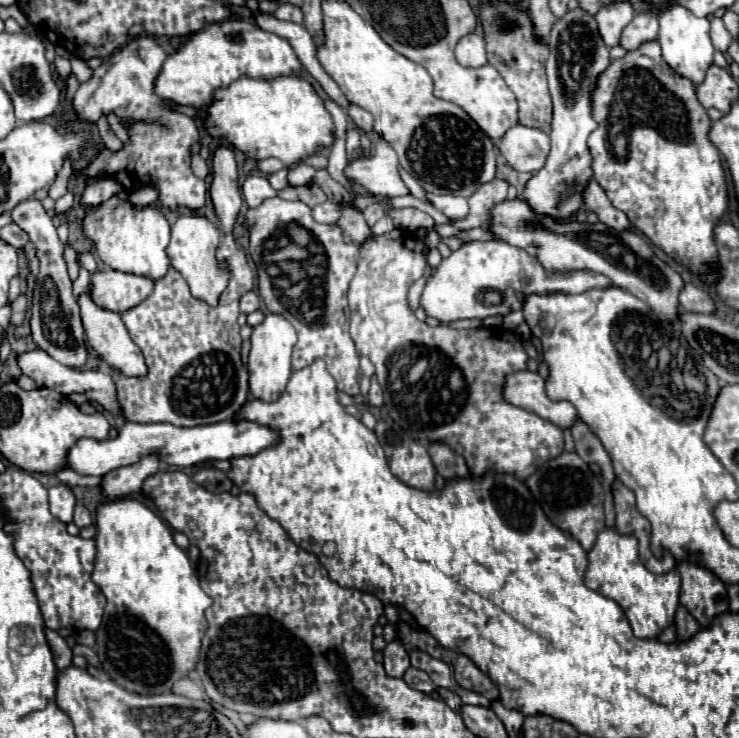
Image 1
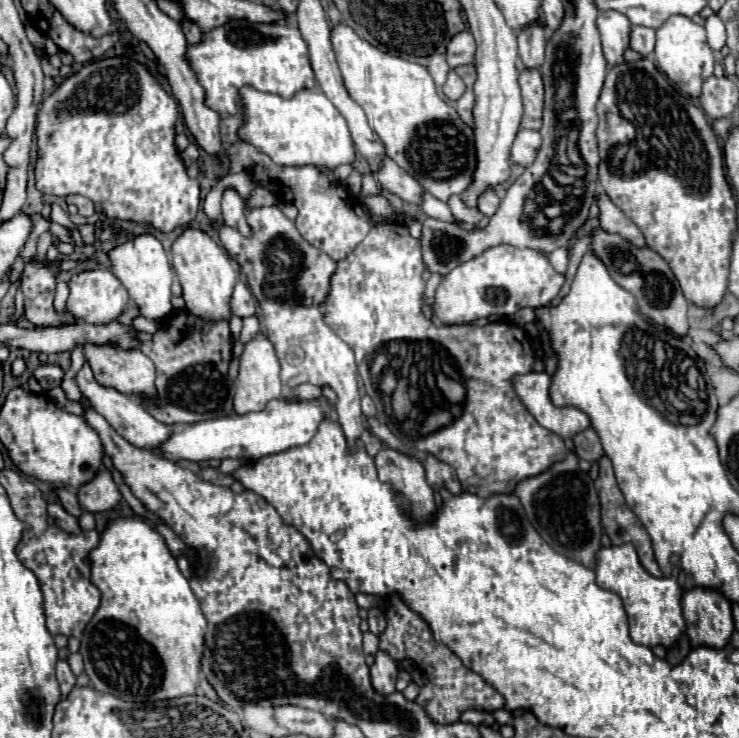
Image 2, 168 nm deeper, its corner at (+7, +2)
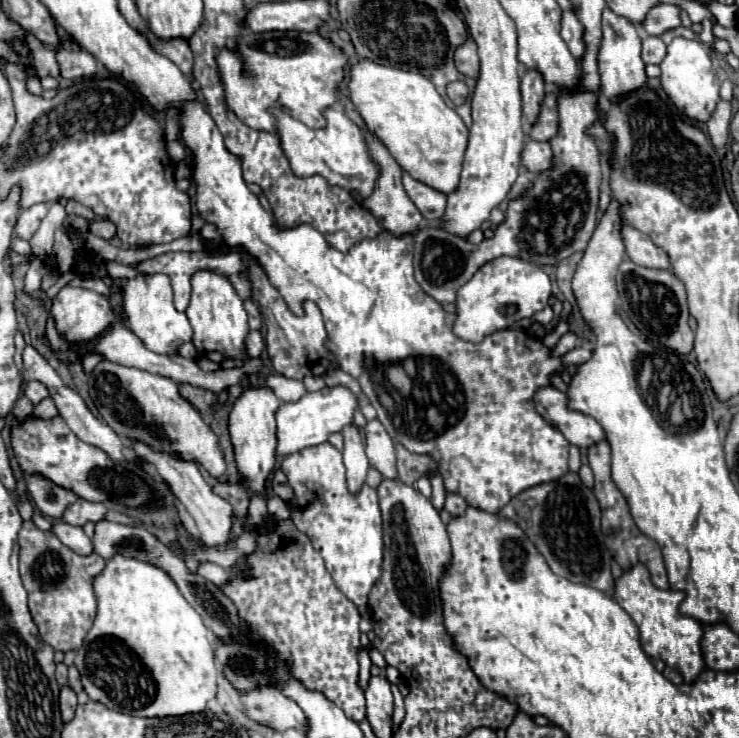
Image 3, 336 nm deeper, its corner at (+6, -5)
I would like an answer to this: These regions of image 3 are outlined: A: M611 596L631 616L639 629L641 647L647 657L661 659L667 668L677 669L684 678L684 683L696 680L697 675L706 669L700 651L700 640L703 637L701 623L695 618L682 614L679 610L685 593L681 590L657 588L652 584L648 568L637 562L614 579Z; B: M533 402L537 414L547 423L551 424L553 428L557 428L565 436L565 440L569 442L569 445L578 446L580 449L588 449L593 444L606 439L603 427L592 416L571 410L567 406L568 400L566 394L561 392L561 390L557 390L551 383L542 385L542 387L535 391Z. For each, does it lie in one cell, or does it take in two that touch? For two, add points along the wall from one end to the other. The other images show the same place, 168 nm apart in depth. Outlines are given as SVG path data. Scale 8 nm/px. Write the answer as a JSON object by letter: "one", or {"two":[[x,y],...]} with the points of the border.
{"A":"one","B":"one"}

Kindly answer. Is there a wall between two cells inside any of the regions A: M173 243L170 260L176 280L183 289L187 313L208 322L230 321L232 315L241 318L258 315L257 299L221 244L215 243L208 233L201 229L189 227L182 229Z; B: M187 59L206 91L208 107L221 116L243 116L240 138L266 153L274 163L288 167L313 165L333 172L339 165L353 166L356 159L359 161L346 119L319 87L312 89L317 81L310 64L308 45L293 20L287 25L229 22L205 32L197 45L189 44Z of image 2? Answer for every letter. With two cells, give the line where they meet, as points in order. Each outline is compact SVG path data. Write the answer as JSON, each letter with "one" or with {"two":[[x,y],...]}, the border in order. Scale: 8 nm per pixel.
{"A":{"two":[[240,277],[230,293],[230,307],[233,314]]},"B":{"two":[[311,89],[302,88],[286,98],[245,85],[238,91],[241,114]]}}

